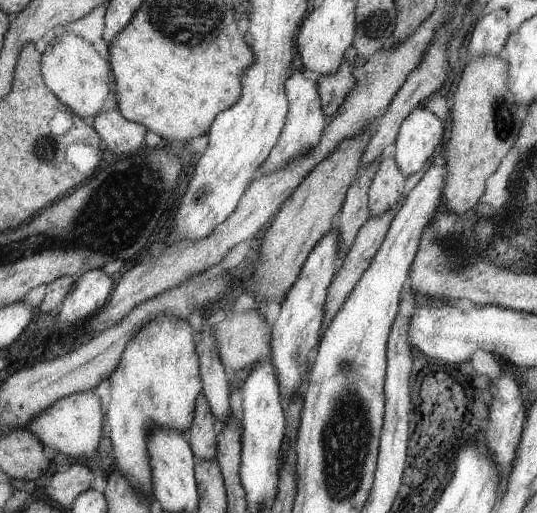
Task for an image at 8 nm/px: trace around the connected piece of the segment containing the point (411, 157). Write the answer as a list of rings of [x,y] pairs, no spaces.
[[[425,107],[415,108],[401,124],[395,140],[396,154],[394,160],[409,176],[425,167],[433,157],[435,147],[443,143],[443,126],[441,121]]]

